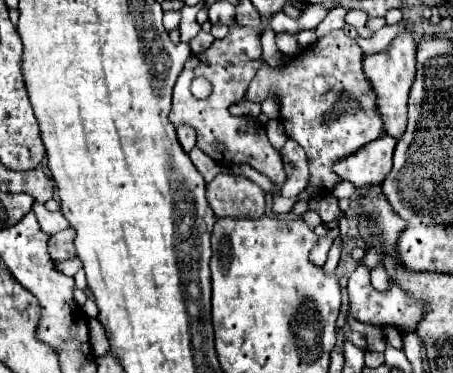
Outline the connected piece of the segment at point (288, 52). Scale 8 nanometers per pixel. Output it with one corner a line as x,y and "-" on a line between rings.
277,34
277,48
285,54
285,56
295,56
301,52
297,36
293,34

